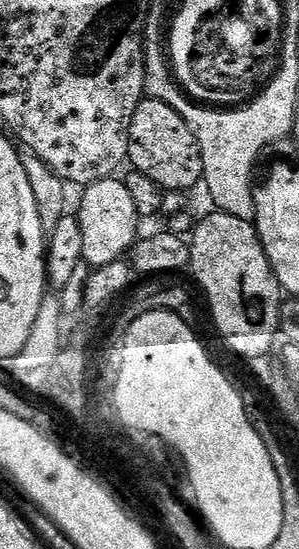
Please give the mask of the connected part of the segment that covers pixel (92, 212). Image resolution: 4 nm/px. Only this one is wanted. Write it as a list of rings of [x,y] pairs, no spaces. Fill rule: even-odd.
[[[110,178],[94,184],[84,185],[81,196],[81,209],[75,212],[79,230],[83,230],[82,261],[90,269],[102,268],[111,262],[122,259],[139,239],[137,224],[139,217],[134,199],[125,185],[124,179]]]

